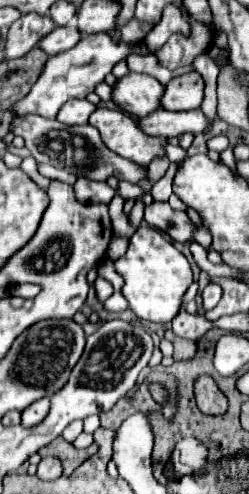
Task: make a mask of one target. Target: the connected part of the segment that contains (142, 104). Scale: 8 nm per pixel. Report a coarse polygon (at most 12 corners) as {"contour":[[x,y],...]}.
{"contour":[[130,71],[112,99],[140,119],[162,107],[164,85]]}

